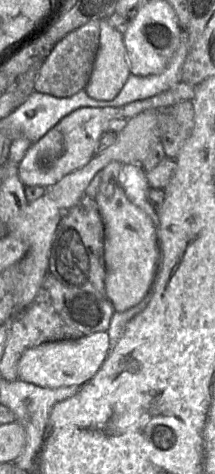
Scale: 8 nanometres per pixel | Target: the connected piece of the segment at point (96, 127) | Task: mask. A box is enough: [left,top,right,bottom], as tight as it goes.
[18,82,195,186]

